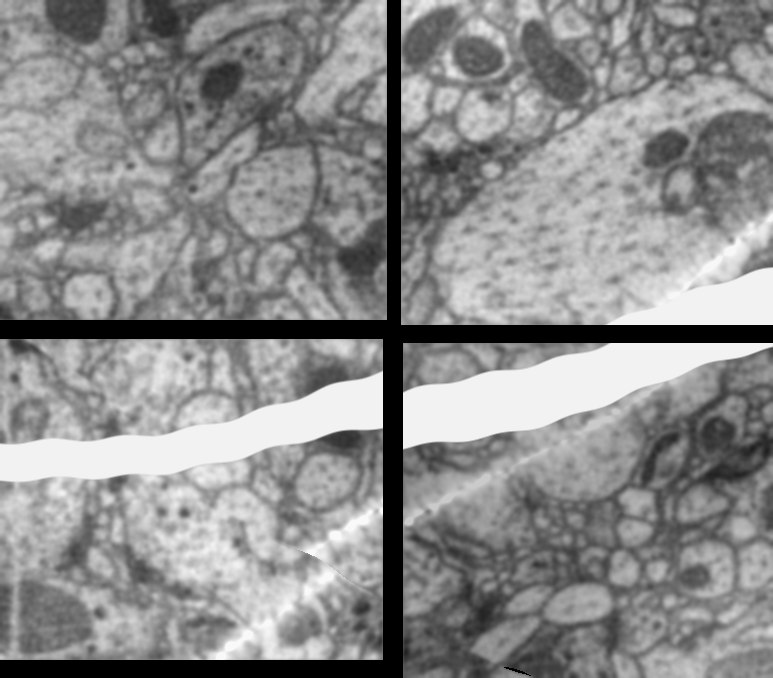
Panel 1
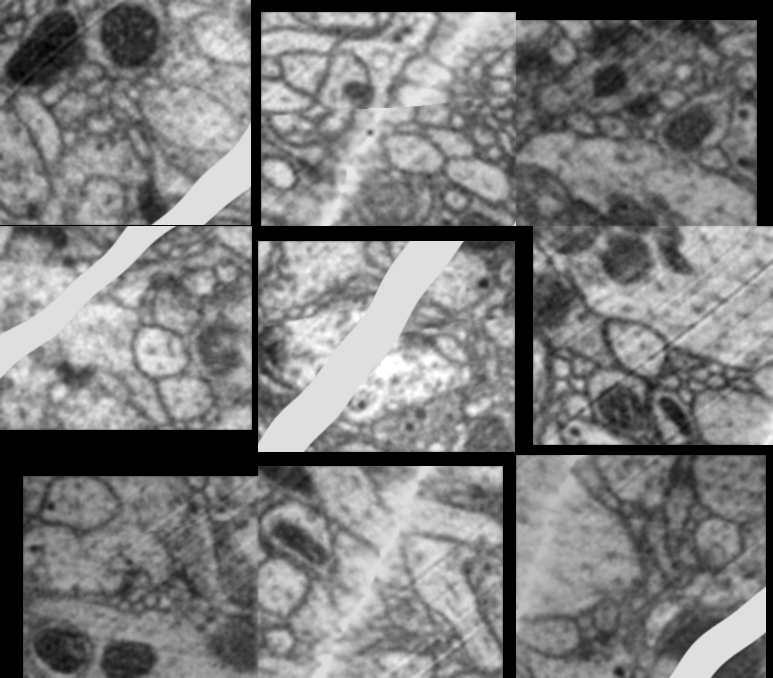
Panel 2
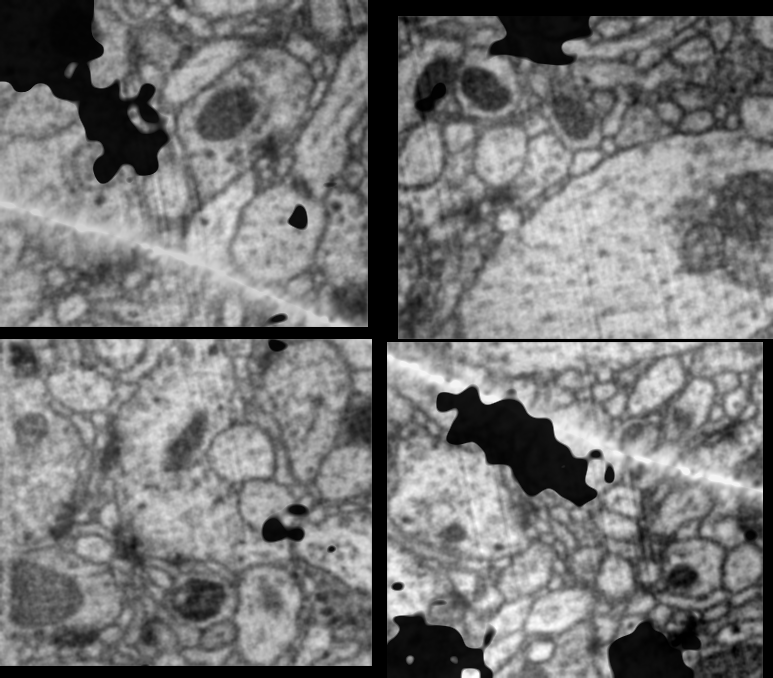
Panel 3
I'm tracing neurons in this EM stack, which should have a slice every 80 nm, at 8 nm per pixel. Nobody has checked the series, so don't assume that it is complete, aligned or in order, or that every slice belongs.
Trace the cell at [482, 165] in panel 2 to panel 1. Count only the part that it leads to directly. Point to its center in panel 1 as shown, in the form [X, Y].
[496, 645]

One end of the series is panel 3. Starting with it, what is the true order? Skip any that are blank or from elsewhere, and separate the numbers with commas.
3, 1, 2

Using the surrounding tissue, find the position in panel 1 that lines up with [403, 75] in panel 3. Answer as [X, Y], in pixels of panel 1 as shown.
[375, 20]

